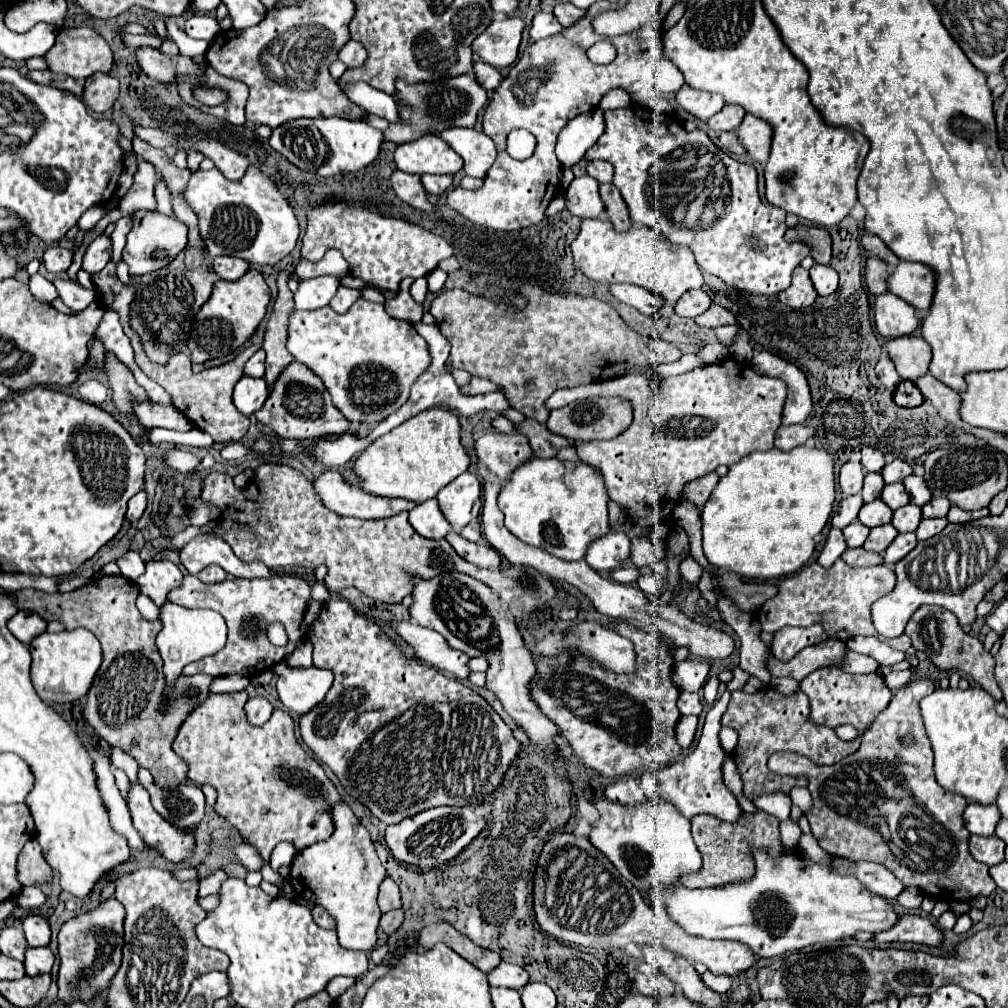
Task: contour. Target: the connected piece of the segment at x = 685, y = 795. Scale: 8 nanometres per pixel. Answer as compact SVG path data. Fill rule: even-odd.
M725 690L723 696L709 710L705 726L703 726L703 736L691 754L687 754L683 760L679 760L667 768L643 772L643 778L627 776L623 780L617 780L605 788L605 796L611 802L623 804L623 806L627 806L627 804L635 806L635 804L641 804L641 802L647 802L653 798L663 798L663 800L671 802L685 818L693 818L697 814L709 814L721 822L729 822L729 824L737 822L743 816L743 810L741 810L737 798L733 796L733 792L723 782L723 762L727 758L727 752L723 750L723 746L719 744L719 738L717 738L719 728L721 728L719 720L723 716L723 712L727 710L729 694L731 692Z

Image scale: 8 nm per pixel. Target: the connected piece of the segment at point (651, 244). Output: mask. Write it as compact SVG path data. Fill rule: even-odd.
M583 220L577 240L571 244L573 260L579 270L597 282L637 284L665 300L677 302L681 294L703 286L703 274L687 248L675 248L665 236L645 228L633 226L627 232L615 232L609 220Z

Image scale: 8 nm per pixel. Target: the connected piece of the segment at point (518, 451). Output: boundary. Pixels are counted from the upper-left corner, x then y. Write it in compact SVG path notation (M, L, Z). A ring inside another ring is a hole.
M485 434L475 442L479 462L503 482L527 460L533 458L533 450L523 434Z

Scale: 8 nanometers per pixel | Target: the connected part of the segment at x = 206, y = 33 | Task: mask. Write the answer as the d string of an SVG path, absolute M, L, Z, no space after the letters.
M195 14L185 24L185 32L191 38L203 38L207 42L211 42L219 30L221 28L219 28L215 16L211 16L211 14Z

